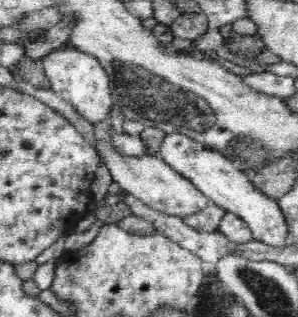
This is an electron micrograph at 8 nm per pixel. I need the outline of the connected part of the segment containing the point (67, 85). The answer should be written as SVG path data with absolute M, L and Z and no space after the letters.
M62 45L42 58L43 70L49 78L50 89L65 103L69 103L74 111L89 124L103 124L109 121L109 111L113 107L112 88L107 72L89 54L77 50L75 47Z

